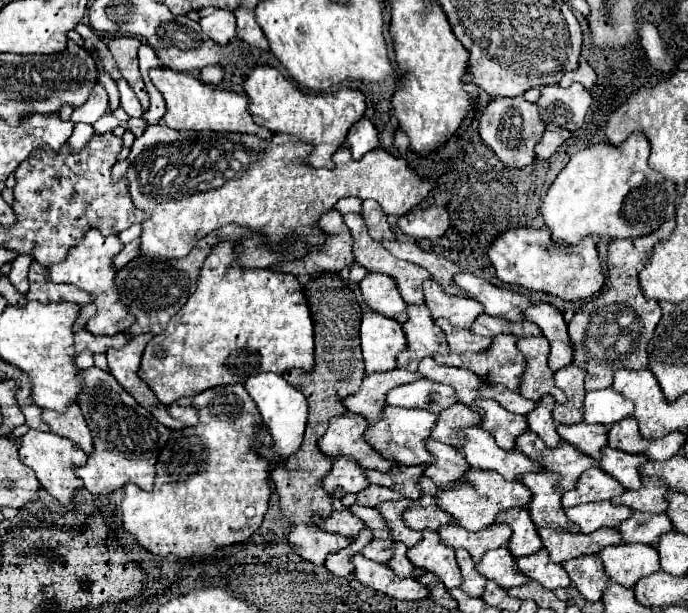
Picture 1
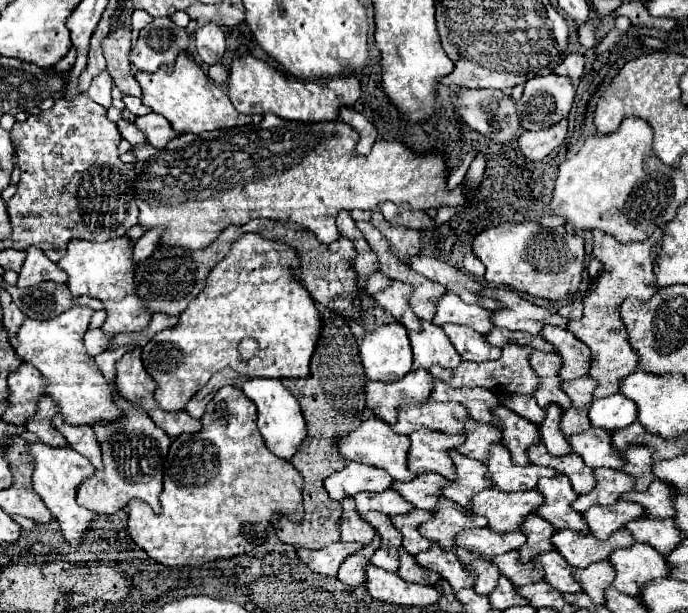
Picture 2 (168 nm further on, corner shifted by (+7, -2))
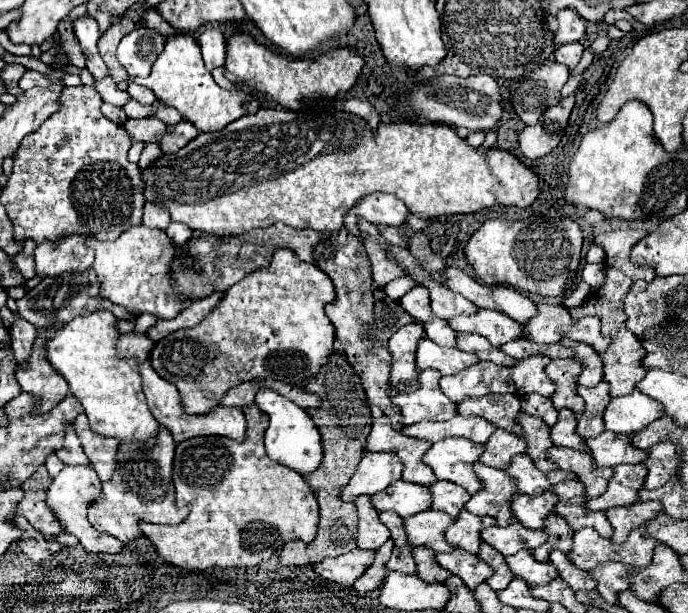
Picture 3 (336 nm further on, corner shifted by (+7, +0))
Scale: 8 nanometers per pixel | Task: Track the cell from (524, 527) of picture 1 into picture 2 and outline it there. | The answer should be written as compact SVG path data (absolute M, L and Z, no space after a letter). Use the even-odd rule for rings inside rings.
M529 514L519 530L527 536L527 542L517 550L521 562L531 562L533 558L553 550L549 536L555 532L555 528L549 522L545 522L543 518L539 518L537 514Z

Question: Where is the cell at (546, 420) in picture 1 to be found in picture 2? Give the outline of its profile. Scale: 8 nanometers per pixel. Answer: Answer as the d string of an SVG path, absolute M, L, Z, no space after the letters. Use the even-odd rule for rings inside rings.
M549 404L545 408L545 420L539 424L539 434L543 444L547 446L551 456L565 456L571 452L571 446L563 432L559 430L559 420L561 420L561 408L557 404Z

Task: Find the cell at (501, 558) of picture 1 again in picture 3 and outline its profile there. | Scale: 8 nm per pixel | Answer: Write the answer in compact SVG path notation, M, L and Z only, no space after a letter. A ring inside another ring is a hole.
M521 550L507 558L511 572L523 578L529 586L539 586L557 578L557 568L551 562L537 562L529 550Z

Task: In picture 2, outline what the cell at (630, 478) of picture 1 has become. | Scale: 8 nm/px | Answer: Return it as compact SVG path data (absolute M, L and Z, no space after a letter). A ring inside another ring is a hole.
M633 446L633 448L627 448L625 452L621 452L621 458L623 458L621 470L625 474L629 474L631 478L635 478L637 492L645 492L645 488L655 478L651 472L651 466L653 466L651 454L653 454L653 450L649 450L647 446Z

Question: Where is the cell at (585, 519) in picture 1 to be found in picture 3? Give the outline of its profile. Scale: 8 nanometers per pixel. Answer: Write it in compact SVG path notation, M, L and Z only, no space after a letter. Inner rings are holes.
M637 502L633 506L623 506L623 508L611 508L607 510L607 518L611 526L615 528L613 532L613 542L621 544L629 536L631 530L643 526L651 518L655 518L661 512L659 502Z

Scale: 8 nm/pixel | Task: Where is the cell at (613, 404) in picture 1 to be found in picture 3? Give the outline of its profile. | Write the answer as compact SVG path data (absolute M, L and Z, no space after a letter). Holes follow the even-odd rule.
M633 390L627 396L611 398L605 410L605 428L617 434L635 434L649 426L649 422L661 418L661 406L651 398L645 398L641 390Z

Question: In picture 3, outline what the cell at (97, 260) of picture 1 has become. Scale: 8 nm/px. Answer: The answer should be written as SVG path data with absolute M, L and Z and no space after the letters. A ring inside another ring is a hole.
M139 224L123 232L113 242L99 242L95 238L89 238L87 246L95 250L93 270L97 272L97 278L103 280L101 294L113 304L121 304L133 314L151 312L157 318L175 318L179 312L189 308L189 302L181 302L181 298L173 294L169 266L173 264L173 258L181 258L185 266L191 266L195 262L189 262L189 254L173 246L163 230L153 230Z

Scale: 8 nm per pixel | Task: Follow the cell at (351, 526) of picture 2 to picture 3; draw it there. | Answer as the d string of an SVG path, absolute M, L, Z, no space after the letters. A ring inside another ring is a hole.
M359 496L355 500L357 512L359 512L359 536L357 536L357 546L367 548L367 550L377 550L383 546L385 540L391 538L387 526L381 524L379 512L373 508L369 496Z

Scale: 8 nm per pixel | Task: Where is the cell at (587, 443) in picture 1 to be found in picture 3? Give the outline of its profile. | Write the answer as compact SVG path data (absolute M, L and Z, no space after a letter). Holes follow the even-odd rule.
M605 430L597 438L589 438L587 446L597 466L619 466L619 464L639 464L647 458L647 452L639 450L629 442L625 434L613 434Z

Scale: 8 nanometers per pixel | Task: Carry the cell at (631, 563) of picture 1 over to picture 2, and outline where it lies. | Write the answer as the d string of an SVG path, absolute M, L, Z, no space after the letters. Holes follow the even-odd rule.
M635 542L629 548L617 548L609 556L609 562L615 568L613 586L629 596L637 596L643 584L653 578L669 574L665 558L653 546L641 542Z

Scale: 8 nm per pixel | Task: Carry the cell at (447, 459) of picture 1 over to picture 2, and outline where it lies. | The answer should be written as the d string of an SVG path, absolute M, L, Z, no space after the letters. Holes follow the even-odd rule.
M451 450L449 456L453 460L457 478L453 482L445 484L443 496L447 496L449 500L453 500L453 502L461 504L463 508L471 510L473 494L491 486L491 482L487 480L487 474L485 474L485 466L483 466L483 462L471 460L471 458L467 458L467 456L463 456L455 450Z

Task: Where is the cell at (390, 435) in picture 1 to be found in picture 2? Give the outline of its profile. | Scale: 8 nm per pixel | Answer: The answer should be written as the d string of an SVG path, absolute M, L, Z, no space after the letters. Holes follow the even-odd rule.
M419 428L409 434L411 446L407 454L407 466L411 472L437 472L447 480L455 478L453 462L447 450L463 444L465 434L443 434L431 428Z

